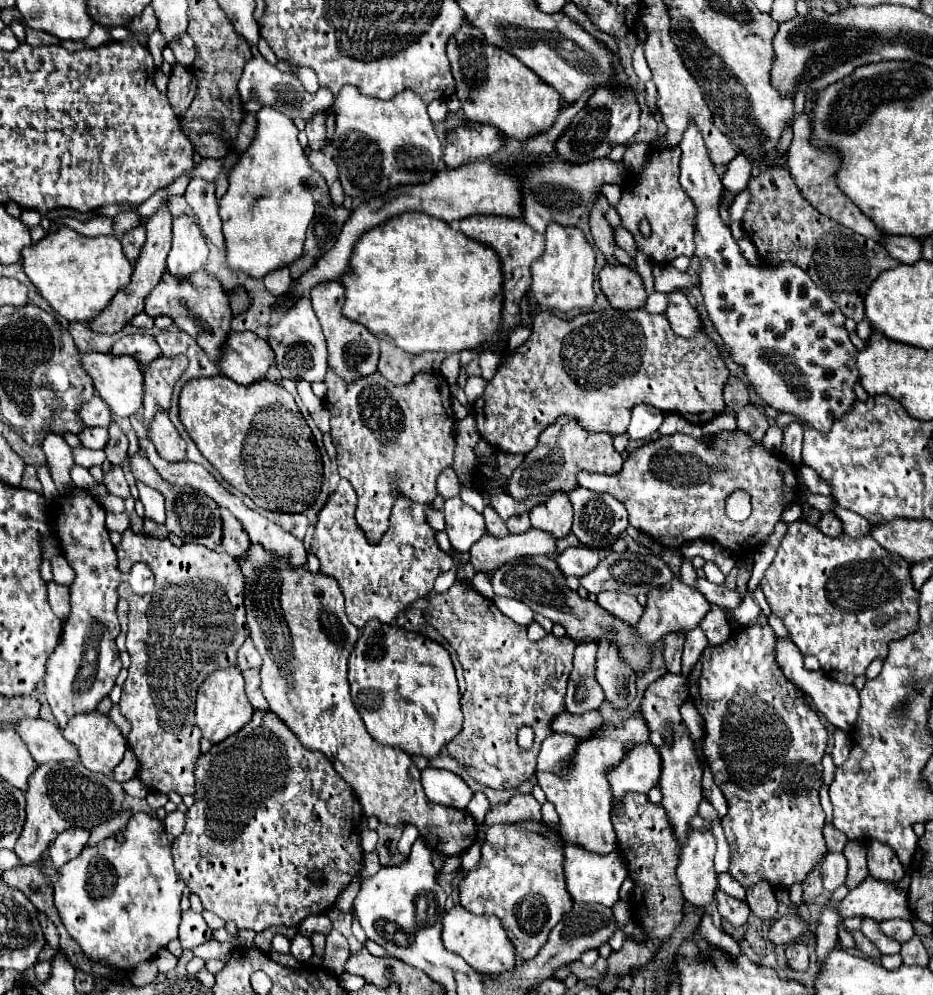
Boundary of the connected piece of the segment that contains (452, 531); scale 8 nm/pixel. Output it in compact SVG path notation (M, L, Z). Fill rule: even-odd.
M459 496L445 502L445 530L449 534L451 546L459 552L469 552L469 548L485 534L483 516L471 506L463 504Z

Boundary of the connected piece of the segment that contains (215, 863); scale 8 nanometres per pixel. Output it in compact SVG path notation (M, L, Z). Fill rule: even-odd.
M255 712L251 722L243 730L239 730L237 734L229 736L227 740L223 740L219 744L213 744L213 748L207 754L199 756L197 766L195 766L195 794L193 794L193 798L195 798L195 804L187 810L185 830L179 838L173 840L175 870L177 870L179 878L187 884L187 888L201 898L205 910L215 912L225 922L233 920L239 930L245 928L245 930L263 932L265 928L271 928L271 926L297 926L311 914L325 914L335 904L337 894L361 870L361 858L363 858L363 850L361 850L361 816L363 814L361 814L361 804L359 804L355 792L335 772L335 768L331 766L331 762L327 760L325 754L317 754L313 750L307 750L295 738L295 734L273 712L267 712L267 714ZM311 870L321 870L325 874L327 882L319 884L319 886L313 884L309 880Z

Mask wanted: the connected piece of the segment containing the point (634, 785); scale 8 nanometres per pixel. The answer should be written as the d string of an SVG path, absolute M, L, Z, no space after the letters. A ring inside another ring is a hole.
M637 744L619 766L607 772L607 780L611 786L613 806L619 806L625 794L643 792L647 794L659 780L659 750L653 744Z

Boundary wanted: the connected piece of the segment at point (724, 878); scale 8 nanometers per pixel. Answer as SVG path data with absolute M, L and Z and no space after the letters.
M725 872L725 874L719 874L719 888L721 888L723 892L727 892L729 896L739 898L739 900L745 902L745 888L743 888L735 878L731 878L727 872Z

